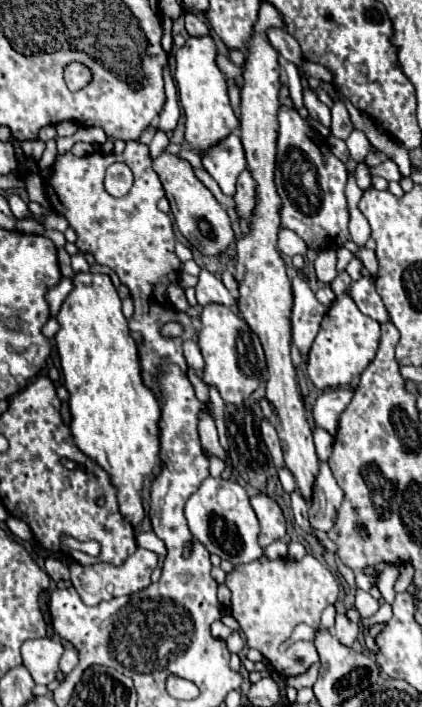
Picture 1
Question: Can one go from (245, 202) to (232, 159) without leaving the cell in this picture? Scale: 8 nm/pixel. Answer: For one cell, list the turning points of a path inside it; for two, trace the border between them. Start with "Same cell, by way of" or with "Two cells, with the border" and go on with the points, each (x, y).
Two cells, with the border (232, 198), (235, 195), (238, 177), (240, 176), (240, 173), (242, 173), (242, 171), (244, 171), (244, 169), (247, 168)

